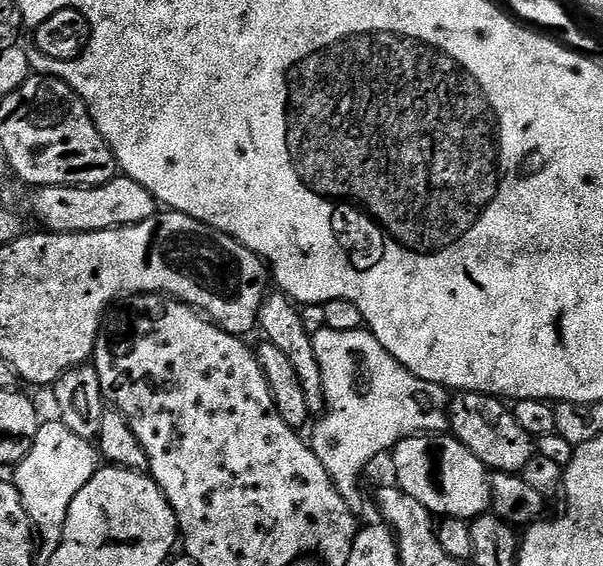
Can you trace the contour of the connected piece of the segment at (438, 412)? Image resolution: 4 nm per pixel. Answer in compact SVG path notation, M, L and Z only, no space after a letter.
M325 327L313 336L316 361L320 364L320 373L324 377L326 409L313 424L314 436L309 436L308 442L316 457L320 457L324 469L328 469L348 509L358 513L366 503L361 489L358 488L358 474L385 451L386 454L393 452L396 444L408 437L419 433L445 432L450 425L452 395L447 388L432 381L424 381L424 377L416 377L416 373L400 365L400 361L396 361L396 357L392 357L392 353L388 353L388 349L384 349L384 345L380 345L380 341L376 341L376 337L369 330L340 333L336 329Z

